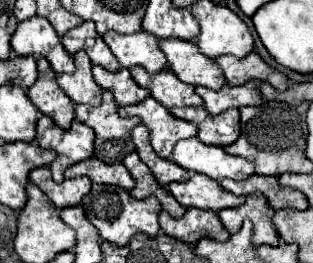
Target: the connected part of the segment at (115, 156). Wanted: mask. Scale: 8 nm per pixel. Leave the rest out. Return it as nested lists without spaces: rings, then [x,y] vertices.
[[[104,92],[100,106],[78,104],[76,118],[84,120],[94,132],[94,156],[106,164],[122,162],[122,158],[134,152],[134,144],[130,132],[140,124],[140,118],[120,118],[118,106],[114,102],[112,92]]]

